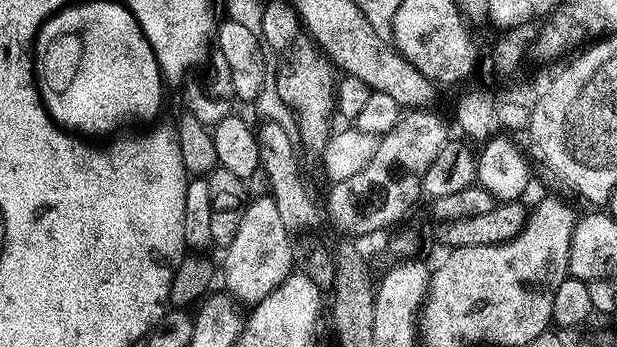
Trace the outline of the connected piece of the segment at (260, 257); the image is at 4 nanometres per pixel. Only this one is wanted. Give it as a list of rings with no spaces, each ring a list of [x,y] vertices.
[[[255,197],[247,205],[244,220],[240,220],[240,229],[236,232],[236,240],[232,240],[232,244],[224,250],[227,286],[225,289],[239,303],[256,304],[264,300],[264,296],[271,294],[295,269],[290,237],[288,232],[284,232],[280,211],[276,208],[273,197],[265,197]]]

